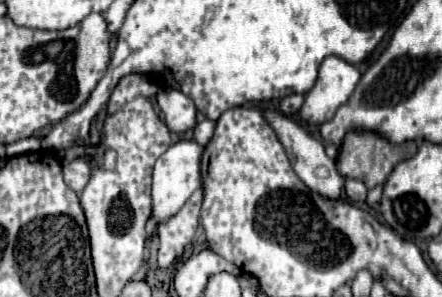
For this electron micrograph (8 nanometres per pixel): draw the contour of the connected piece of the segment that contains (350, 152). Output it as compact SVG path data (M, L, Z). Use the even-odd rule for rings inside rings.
M349 132L341 144L341 154L337 158L337 170L343 178L363 180L367 188L373 188L387 180L395 164L415 156L415 152L417 152L417 142L405 142L403 146L397 146L373 132Z

